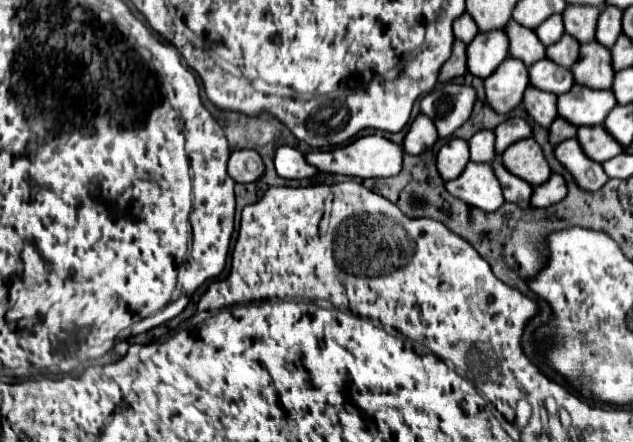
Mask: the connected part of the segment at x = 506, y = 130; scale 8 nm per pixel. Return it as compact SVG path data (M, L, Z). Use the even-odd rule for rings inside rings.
M509 118L503 124L495 128L495 152L501 156L507 146L511 146L517 140L529 138L531 136L531 126L523 118Z

